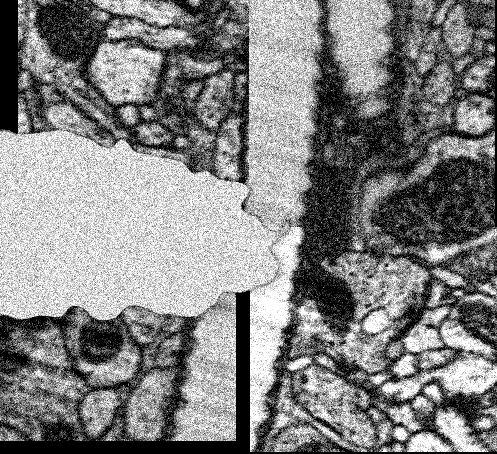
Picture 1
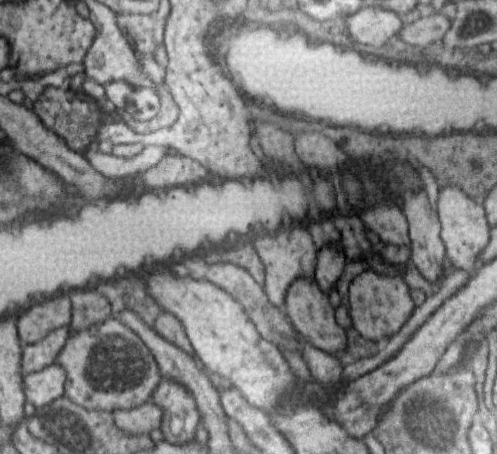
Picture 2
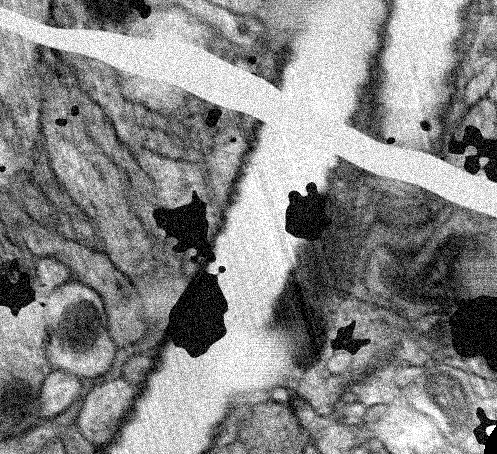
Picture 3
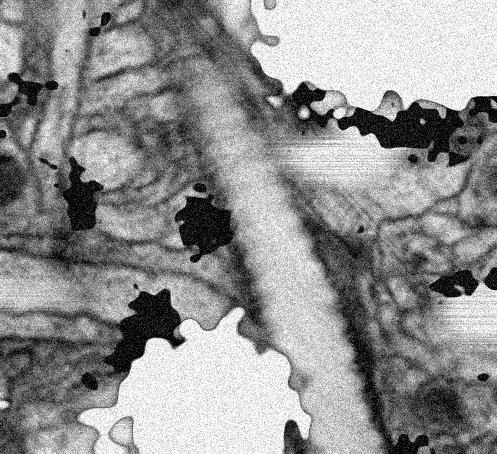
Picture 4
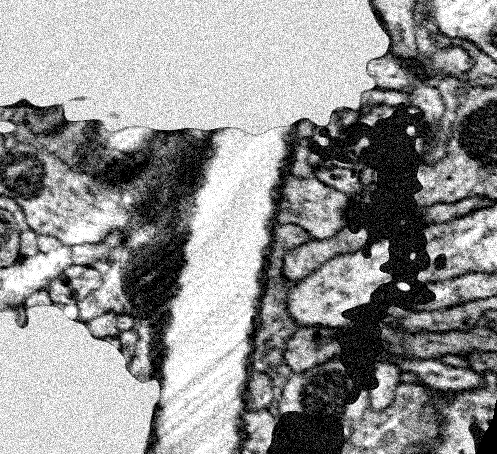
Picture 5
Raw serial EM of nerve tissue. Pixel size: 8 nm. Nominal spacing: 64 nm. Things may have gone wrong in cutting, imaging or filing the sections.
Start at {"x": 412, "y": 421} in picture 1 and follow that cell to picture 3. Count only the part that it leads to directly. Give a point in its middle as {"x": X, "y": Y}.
{"x": 334, "y": 441}

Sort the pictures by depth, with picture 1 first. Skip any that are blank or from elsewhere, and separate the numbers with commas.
1, 3, 5, 4, 2

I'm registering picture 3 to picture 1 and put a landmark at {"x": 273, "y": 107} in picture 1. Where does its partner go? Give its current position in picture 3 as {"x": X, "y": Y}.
{"x": 312, "y": 104}

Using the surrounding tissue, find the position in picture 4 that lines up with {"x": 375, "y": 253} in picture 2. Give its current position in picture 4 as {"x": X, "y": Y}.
{"x": 157, "y": 134}

